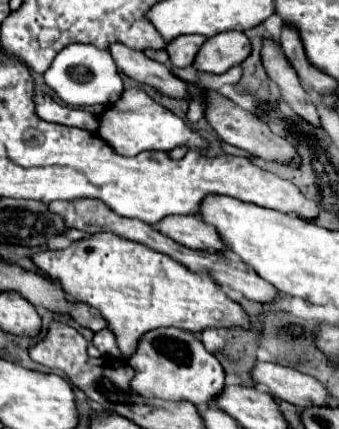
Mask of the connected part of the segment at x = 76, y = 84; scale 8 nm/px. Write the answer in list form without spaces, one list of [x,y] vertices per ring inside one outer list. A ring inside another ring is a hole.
[[[69,44],[63,48],[51,68],[45,72],[45,82],[59,94],[59,98],[73,106],[91,106],[91,104],[113,104],[123,94],[123,80],[119,76],[117,64],[113,62],[107,50],[99,50],[91,44]]]

